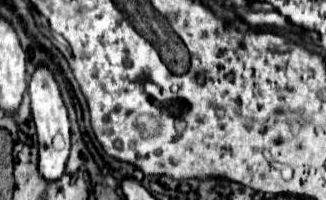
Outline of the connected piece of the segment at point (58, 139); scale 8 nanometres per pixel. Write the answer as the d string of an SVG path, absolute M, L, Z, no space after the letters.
M39 64L29 80L29 94L31 94L31 112L37 126L37 138L39 138L39 172L47 180L57 180L63 174L69 146L71 146L71 132L69 132L69 118L67 108L63 104L59 86L51 74L51 70L45 64Z

